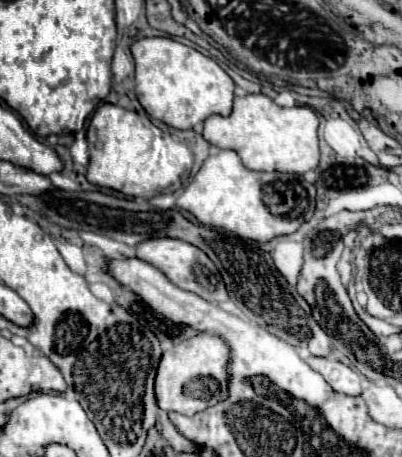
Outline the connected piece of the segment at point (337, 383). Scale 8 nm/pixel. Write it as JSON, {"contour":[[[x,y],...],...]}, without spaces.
{"contour":[[[311,356],[307,362],[313,370],[317,370],[325,378],[325,382],[329,382],[333,390],[349,396],[361,394],[361,376],[343,362],[331,358],[315,358],[315,356]]]}

